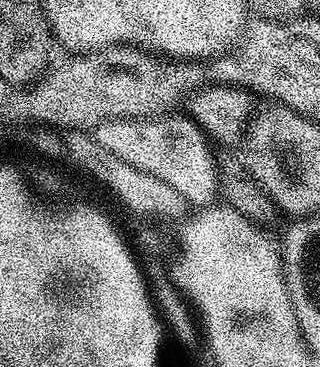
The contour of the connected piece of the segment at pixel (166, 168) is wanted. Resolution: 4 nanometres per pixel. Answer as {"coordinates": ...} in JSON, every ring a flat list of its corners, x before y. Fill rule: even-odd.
{"coordinates":[[176,111,163,117,107,121,97,127,94,136,98,144,118,159,125,160,139,171,157,176,180,191,188,200,189,206,208,207,217,200,217,154,212,154,210,138,200,124,183,112]]}

